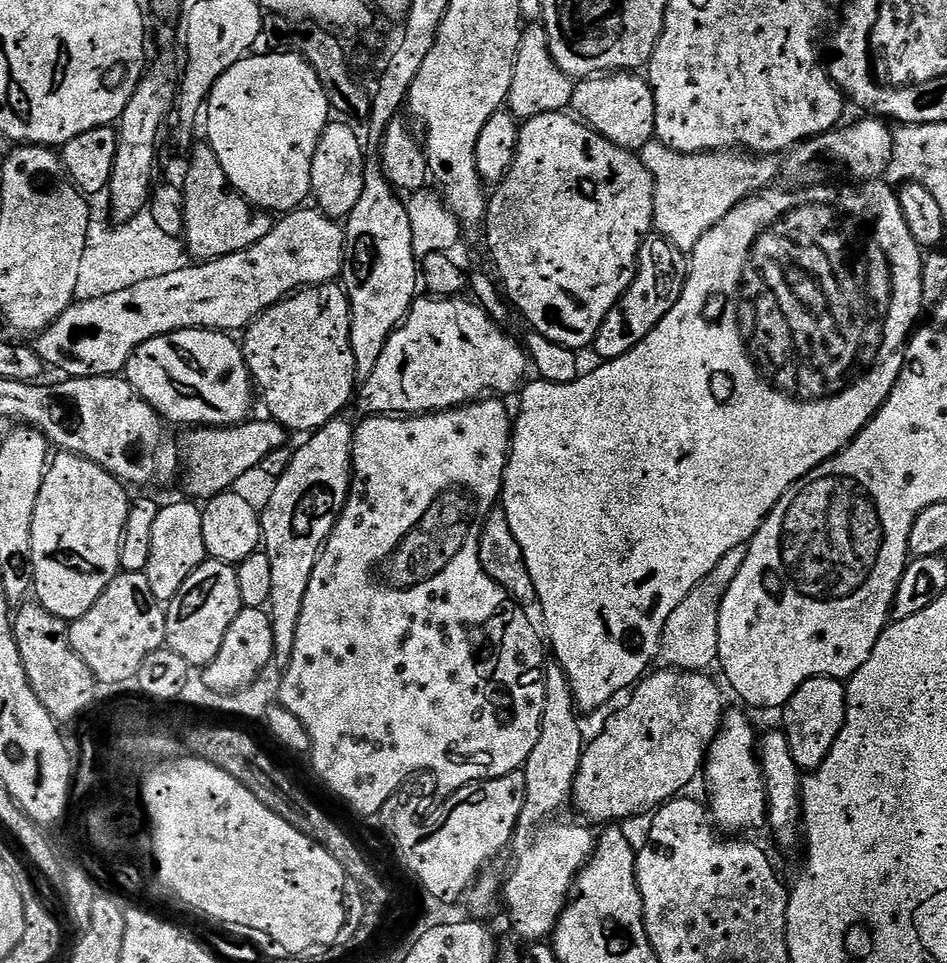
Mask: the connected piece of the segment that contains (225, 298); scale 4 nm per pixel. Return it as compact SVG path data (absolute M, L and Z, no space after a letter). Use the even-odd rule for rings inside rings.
M301 206L273 223L270 234L254 246L217 260L196 262L174 274L148 278L129 289L105 297L77 299L46 331L35 337L36 353L49 369L57 368L65 377L118 376L127 369L128 359L150 338L187 328L211 328L217 332L239 333L270 306L286 300L302 288L333 283L341 275L346 249L344 229L337 221L312 206Z

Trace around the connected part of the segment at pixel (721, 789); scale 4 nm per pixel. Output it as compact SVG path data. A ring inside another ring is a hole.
M729 711L724 717L723 724L717 732L714 742L708 748L706 763L702 769L702 780L708 783L708 800L710 805L711 819L715 821L721 829L725 828L725 833L740 834L743 828L752 828L755 824L764 824L766 820L766 789L764 786L764 775L760 772L760 762L758 759L758 732L752 729L752 724L748 721L749 713Z

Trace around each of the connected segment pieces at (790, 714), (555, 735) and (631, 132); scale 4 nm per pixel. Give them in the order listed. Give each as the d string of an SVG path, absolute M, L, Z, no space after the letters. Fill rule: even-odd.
M823 676L810 678L790 698L790 702L782 709L784 724L782 731L790 742L790 754L794 754L794 762L808 774L816 771L828 760L830 750L838 738L846 718L846 698L848 693L841 681Z
M549 663L544 669L544 705L538 742L534 742L534 750L530 750L530 758L522 769L526 778L526 798L522 806L522 814L516 823L514 837L516 861L512 864L512 873L509 874L508 881L505 879L502 884L502 904L508 907L508 920L512 923L513 930L517 932L515 935L524 942L543 941L556 931L556 924L564 912L564 905L570 899L576 878L588 865L588 861L592 859L592 853L596 850L597 837L591 827L583 823L580 823L581 825L552 824L552 819L564 807L569 807L574 778L578 774L582 754L586 747L586 735L584 736L583 730L580 729L579 718L581 719L572 693L572 683L566 678L559 664Z
M614 72L581 79L573 90L571 111L602 138L627 152L639 153L656 135L656 107L652 88L643 75Z

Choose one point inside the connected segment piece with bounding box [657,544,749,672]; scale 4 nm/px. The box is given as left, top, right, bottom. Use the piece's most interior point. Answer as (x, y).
(689, 643)

